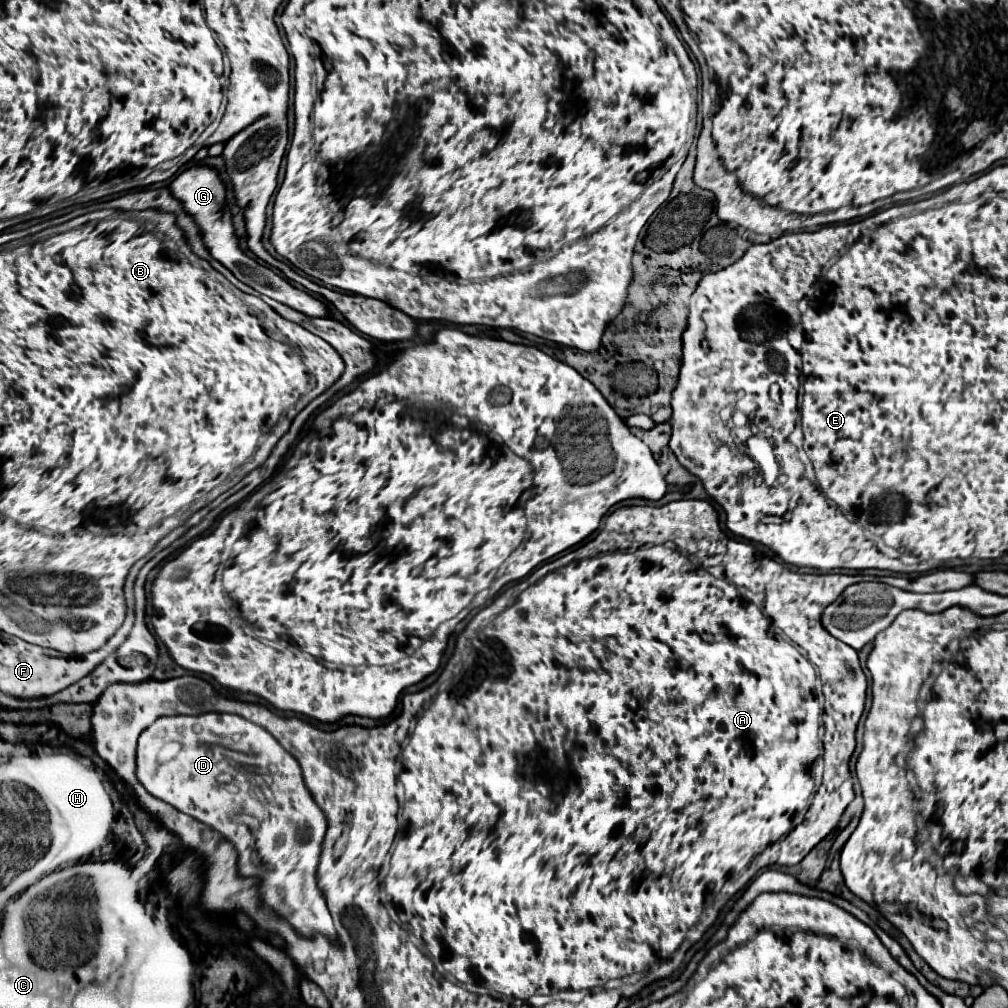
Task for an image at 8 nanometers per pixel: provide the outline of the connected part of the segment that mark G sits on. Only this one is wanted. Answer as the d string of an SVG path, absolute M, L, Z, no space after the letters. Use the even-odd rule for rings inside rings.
M190 167L186 171L182 171L170 185L170 191L174 195L174 199L178 199L184 207L186 213L190 213L190 217L194 217L194 223L198 225L198 229L202 229L202 239L206 249L210 251L210 255L220 261L226 269L232 271L232 275L236 279L240 279L242 283L250 285L252 289L256 289L262 295L268 295L288 307L294 307L310 317L328 317L326 307L314 299L312 295L308 295L302 289L296 289L294 285L290 285L284 277L276 275L270 267L254 261L252 257L244 255L238 247L238 239L234 235L234 227L232 227L232 215L226 207L226 189L218 177L218 173L210 167Z

